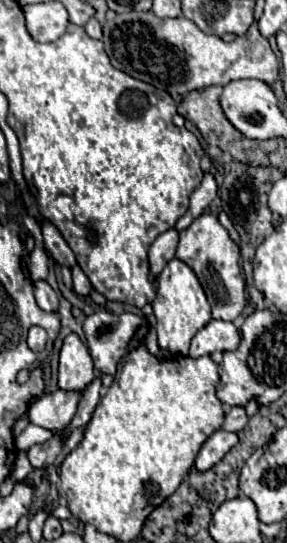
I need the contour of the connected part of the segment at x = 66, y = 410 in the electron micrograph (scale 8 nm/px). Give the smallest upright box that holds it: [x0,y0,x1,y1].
[28,390,80,432]

